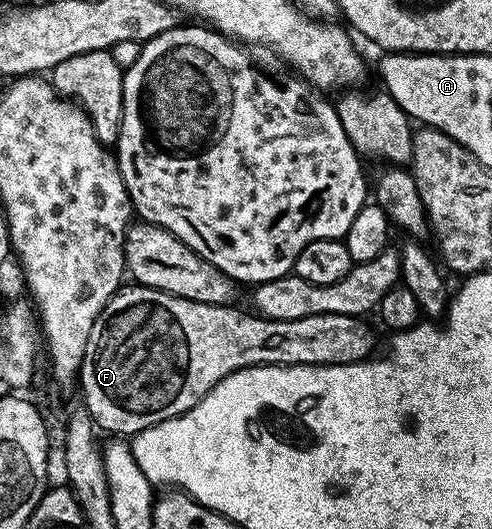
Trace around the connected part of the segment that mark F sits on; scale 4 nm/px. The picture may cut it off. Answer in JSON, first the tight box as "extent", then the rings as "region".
{"extent":[80,283,374,438],"region":[[[131,283],[123,286],[113,298],[106,303],[104,310],[96,318],[92,326],[92,334],[88,338],[88,346],[84,350],[82,359],[82,371],[80,373],[80,389],[84,399],[84,407],[90,412],[90,419],[99,429],[113,434],[118,438],[133,438],[145,428],[156,426],[160,422],[170,420],[174,416],[183,416],[196,402],[203,400],[207,394],[215,388],[221,380],[228,378],[236,370],[255,368],[261,364],[355,364],[361,360],[371,359],[374,352],[374,332],[365,323],[361,316],[349,316],[348,314],[312,314],[308,318],[292,318],[291,320],[273,320],[267,316],[259,316],[251,311],[241,312],[238,306],[224,304],[205,304],[204,302],[192,302],[188,298],[180,298],[176,294],[166,293],[164,290],[142,287],[141,284]]]}

